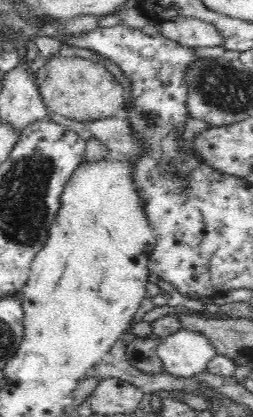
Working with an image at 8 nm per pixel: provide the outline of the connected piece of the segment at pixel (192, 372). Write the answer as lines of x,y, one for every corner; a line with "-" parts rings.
183,329
167,339
161,339
157,354
164,364
164,371
177,378
195,378
206,372
209,361
217,355
209,342
203,336
196,333
185,332

